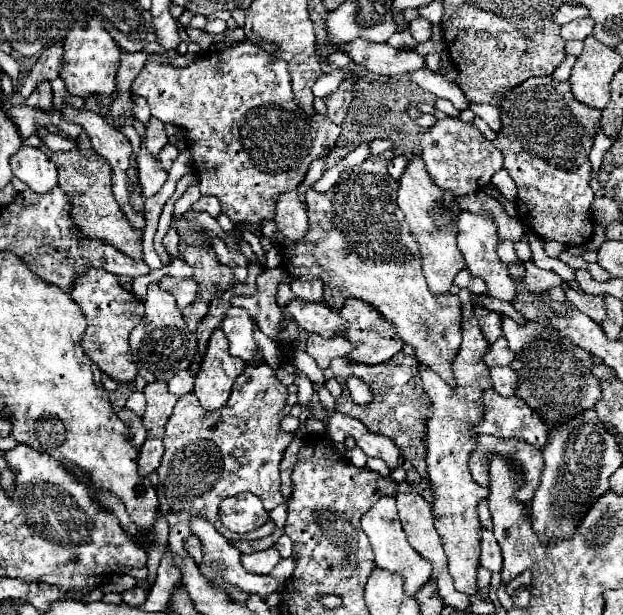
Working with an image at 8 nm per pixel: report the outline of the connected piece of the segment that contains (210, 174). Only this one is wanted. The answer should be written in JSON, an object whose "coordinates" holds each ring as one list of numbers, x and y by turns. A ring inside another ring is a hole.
{"coordinates":[[240,41,223,51,212,51,205,57,198,57,186,67,174,67,170,63,148,59,140,75,134,79,132,93,146,97,152,117,160,119,162,123,180,125,184,129,184,137,192,153,192,165,200,177,202,195,218,197,222,213,226,213,232,223,246,221,254,227,260,227,264,221,274,217,278,197,302,183,310,163,324,155,326,145,336,143,342,131,338,125,344,123,348,105,352,101,354,83,356,79,352,77,344,79,340,87,324,99,328,117,336,125,322,115,310,117,294,101,286,61,274,57,252,41]]}

